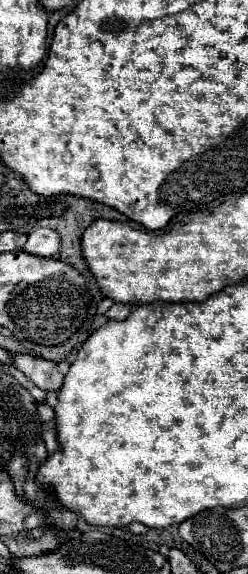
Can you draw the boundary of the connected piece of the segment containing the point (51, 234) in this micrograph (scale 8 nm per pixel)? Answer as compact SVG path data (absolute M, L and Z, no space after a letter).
M36 229L28 235L28 243L24 247L26 253L38 255L38 257L52 257L60 249L60 235L52 229Z

